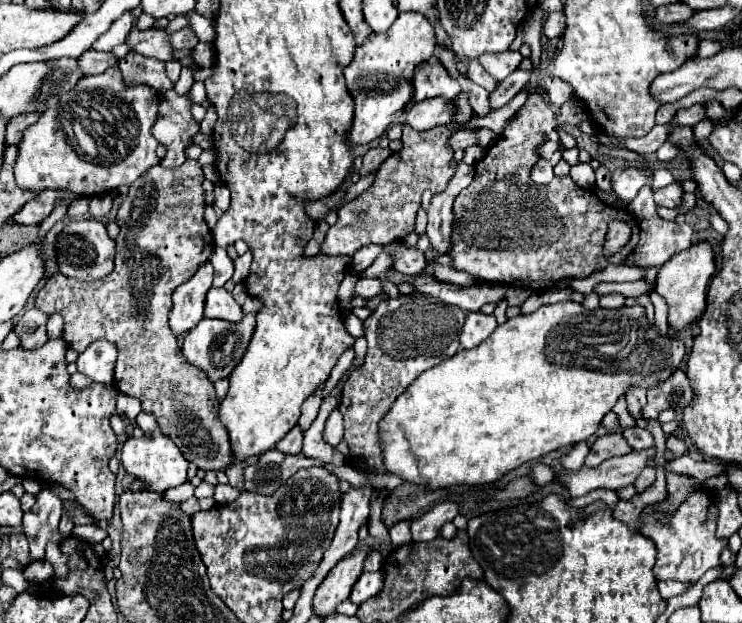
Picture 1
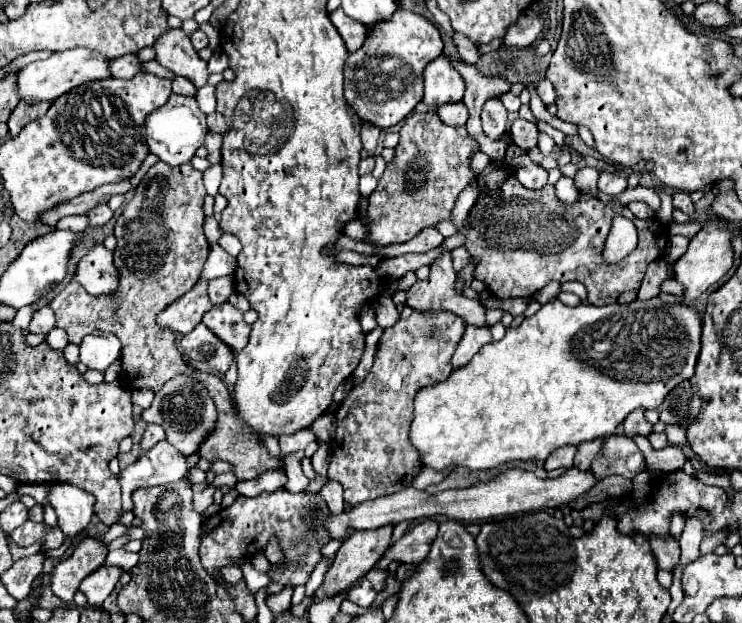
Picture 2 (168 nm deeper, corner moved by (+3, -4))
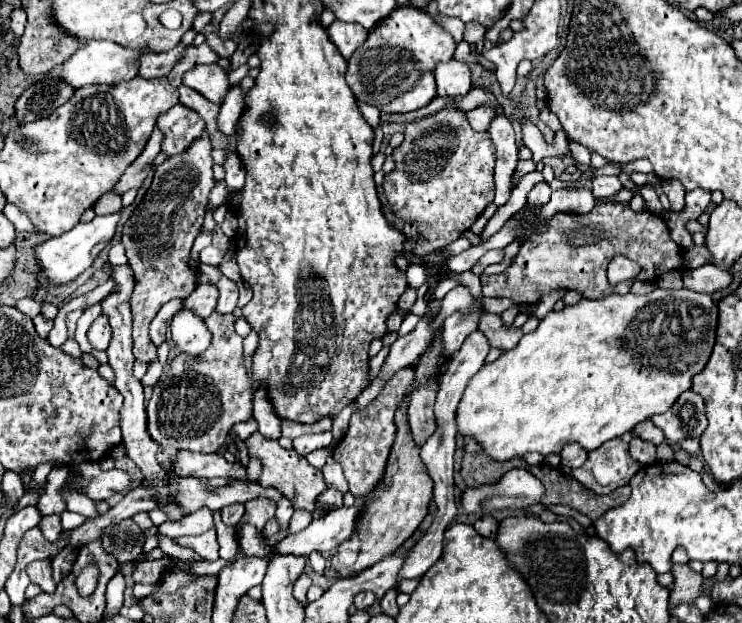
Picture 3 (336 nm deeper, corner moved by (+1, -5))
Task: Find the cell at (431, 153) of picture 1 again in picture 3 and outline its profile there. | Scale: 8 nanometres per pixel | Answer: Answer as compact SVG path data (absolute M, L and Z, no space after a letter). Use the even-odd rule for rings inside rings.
M442 109L434 115L418 119L406 125L404 143L394 149L392 159L396 163L394 171L386 173L382 181L382 191L390 203L390 209L402 223L414 223L418 227L416 243L404 241L406 251L418 255L430 255L434 247L442 247L460 237L462 231L470 229L472 223L482 215L488 203L494 201L494 145L488 133L478 133L466 123L466 115L460 109Z

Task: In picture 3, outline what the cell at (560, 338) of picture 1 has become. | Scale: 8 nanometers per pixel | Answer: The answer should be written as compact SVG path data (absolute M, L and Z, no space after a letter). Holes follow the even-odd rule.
M654 289L648 295L608 295L608 299L600 301L588 301L582 299L576 305L566 305L562 311L550 311L538 325L536 331L526 333L518 345L510 351L504 351L494 363L486 363L468 383L462 401L456 409L456 429L462 437L472 437L480 443L484 453L496 461L508 461L512 457L524 457L526 453L540 453L540 455L550 455L550 453L560 453L566 443L580 443L586 451L592 451L600 447L604 441L622 437L626 431L632 431L638 423L646 421L654 413L664 413L666 409L672 407L672 403L678 399L680 393L692 387L692 377L704 369L704 365L710 359L712 347L714 347L714 333L716 333L716 323L718 323L718 307L712 301L710 295L704 293L694 293L688 289Z

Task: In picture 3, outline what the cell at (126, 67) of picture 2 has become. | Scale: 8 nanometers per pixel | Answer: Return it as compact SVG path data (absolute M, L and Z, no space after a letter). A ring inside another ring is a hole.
M176 45L168 53L144 53L144 55L140 55L138 77L144 77L144 79L166 77L168 71L170 71L170 65L176 63L176 59L180 59L182 53L184 53L184 47Z

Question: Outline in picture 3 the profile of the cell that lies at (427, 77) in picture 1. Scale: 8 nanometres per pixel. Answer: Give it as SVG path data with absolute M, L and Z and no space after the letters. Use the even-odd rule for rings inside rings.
M450 59L446 63L438 63L434 69L436 75L436 85L438 85L438 95L440 97L460 97L466 95L472 89L470 81L470 69L466 63Z

